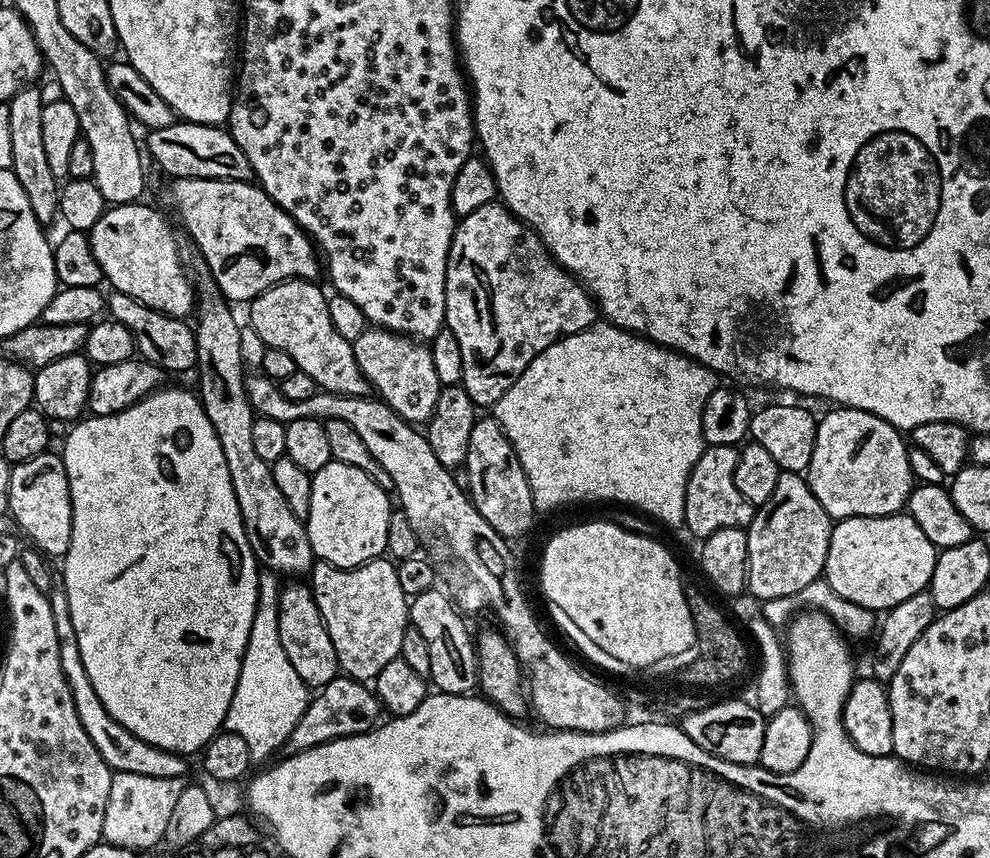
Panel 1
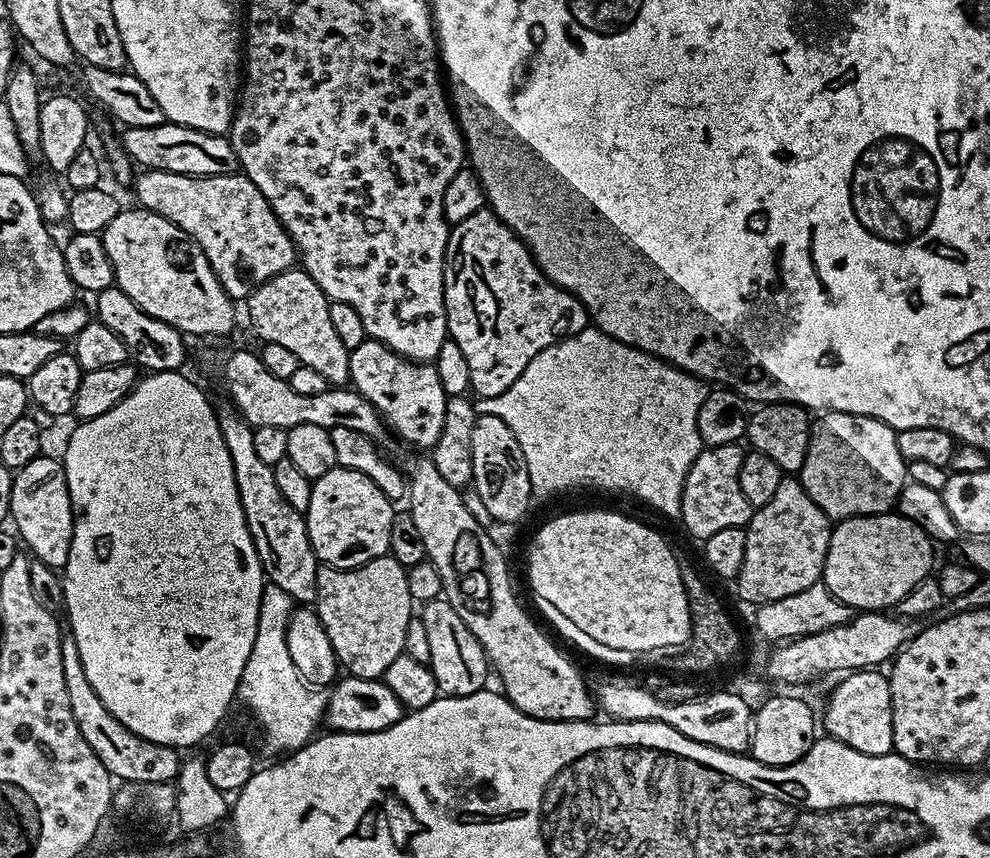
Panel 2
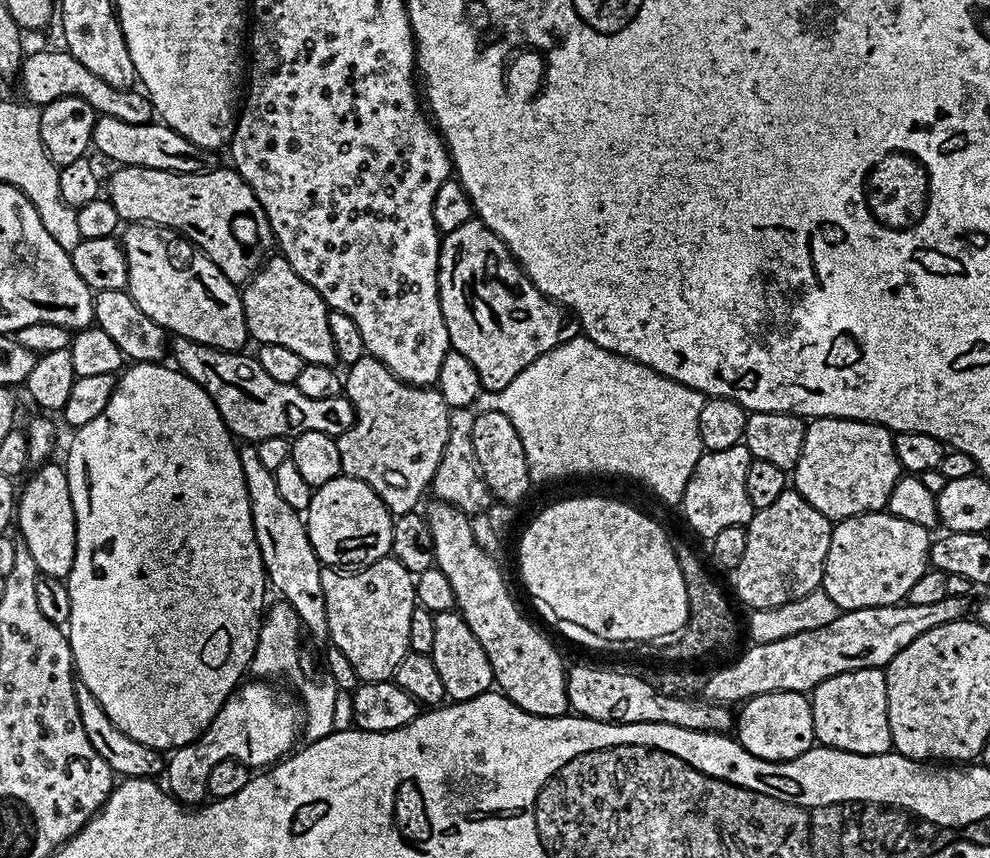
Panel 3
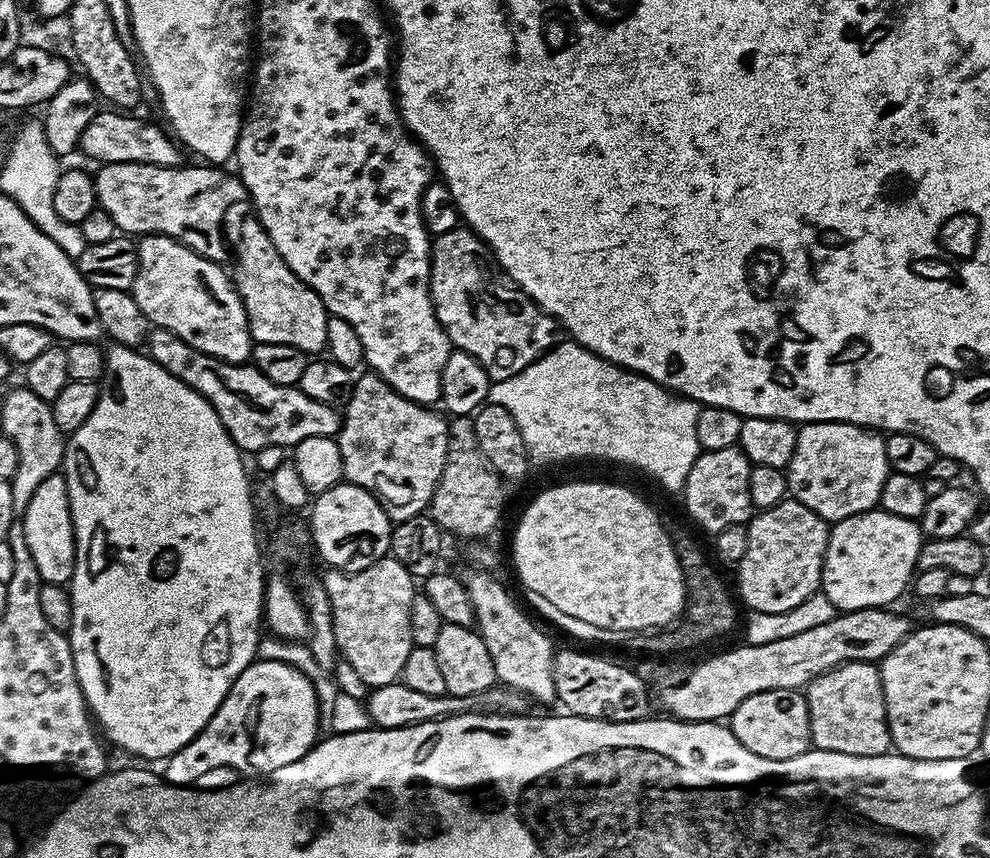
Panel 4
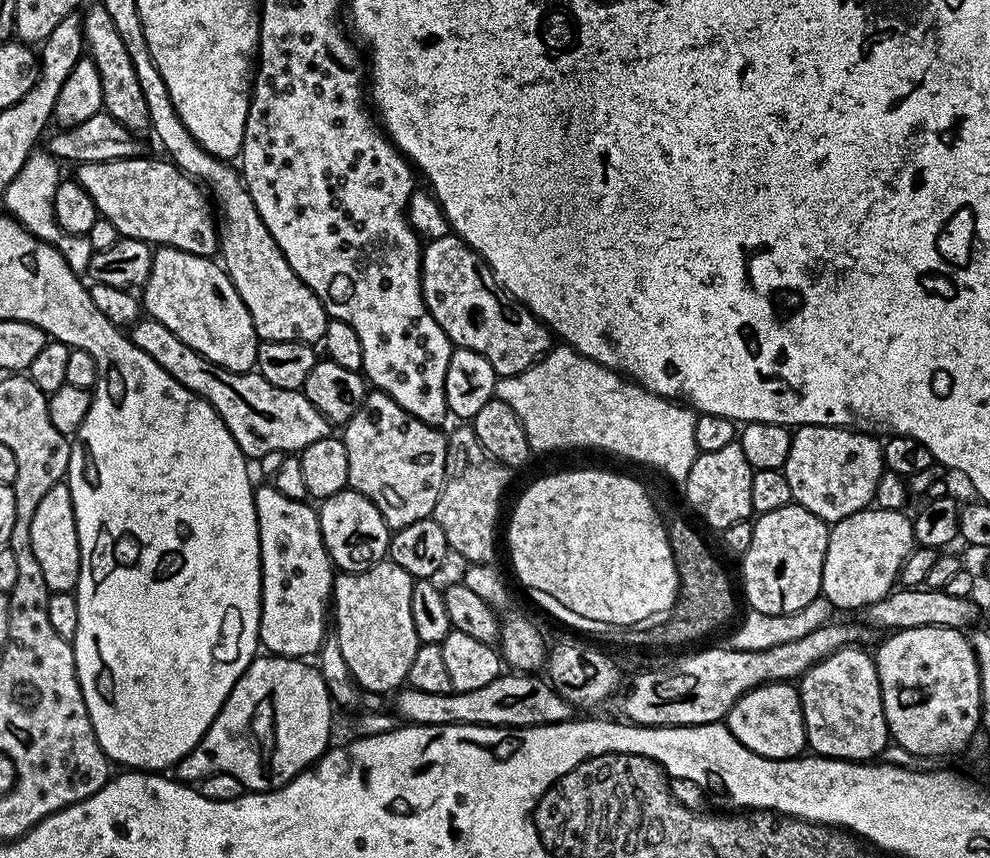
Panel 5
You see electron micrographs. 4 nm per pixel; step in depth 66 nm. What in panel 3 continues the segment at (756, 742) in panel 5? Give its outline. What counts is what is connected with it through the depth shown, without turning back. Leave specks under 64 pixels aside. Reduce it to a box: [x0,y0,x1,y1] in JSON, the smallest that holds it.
[735,692,816,762]

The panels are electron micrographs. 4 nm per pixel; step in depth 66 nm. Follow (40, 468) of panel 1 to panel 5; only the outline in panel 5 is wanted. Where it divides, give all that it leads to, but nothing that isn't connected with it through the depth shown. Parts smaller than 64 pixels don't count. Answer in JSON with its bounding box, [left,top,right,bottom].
[30,483,80,592]

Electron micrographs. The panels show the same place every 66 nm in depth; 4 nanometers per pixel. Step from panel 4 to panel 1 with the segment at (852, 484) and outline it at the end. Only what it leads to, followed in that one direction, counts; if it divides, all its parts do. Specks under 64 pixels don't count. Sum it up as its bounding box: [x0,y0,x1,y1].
[806,406,914,520]

